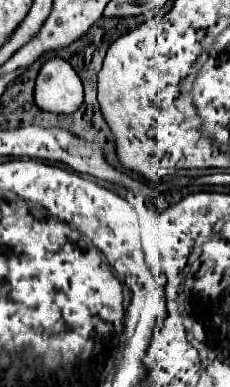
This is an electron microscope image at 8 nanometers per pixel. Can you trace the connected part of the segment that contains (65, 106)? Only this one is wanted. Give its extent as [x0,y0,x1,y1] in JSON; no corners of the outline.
[34,58,84,114]

